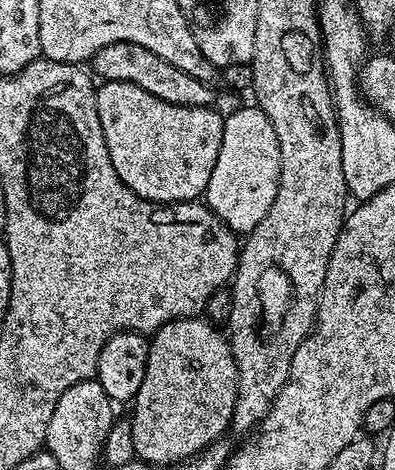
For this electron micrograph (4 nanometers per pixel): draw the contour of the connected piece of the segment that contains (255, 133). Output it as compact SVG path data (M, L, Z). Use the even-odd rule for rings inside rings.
M258 105L243 106L229 113L223 120L223 139L217 164L213 164L213 176L209 176L205 204L236 235L250 234L265 212L273 204L279 187L281 148L277 144L277 132L269 124L269 116Z

